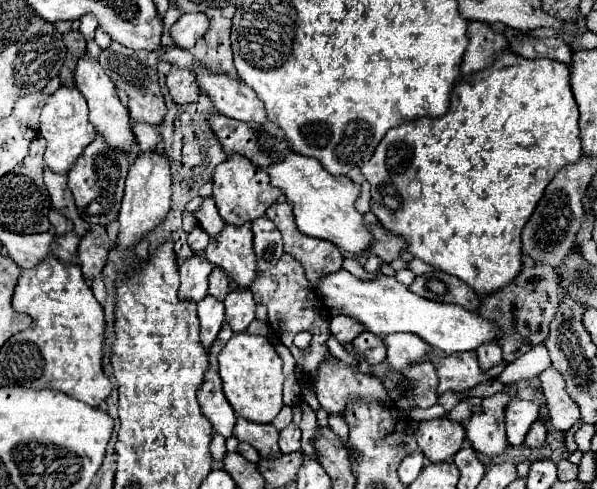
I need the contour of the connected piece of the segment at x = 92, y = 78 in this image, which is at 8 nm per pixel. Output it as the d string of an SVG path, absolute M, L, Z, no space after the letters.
M84 53L76 63L74 81L76 81L76 87L80 89L80 93L84 95L84 99L88 101L90 123L96 127L96 131L100 135L104 135L104 139L108 139L110 147L118 147L118 151L130 153L130 147L136 141L132 135L132 129L130 129L130 115L128 115L128 109L120 103L120 99L116 95L116 85L106 75L106 71L98 65L98 61L90 59L90 55Z

